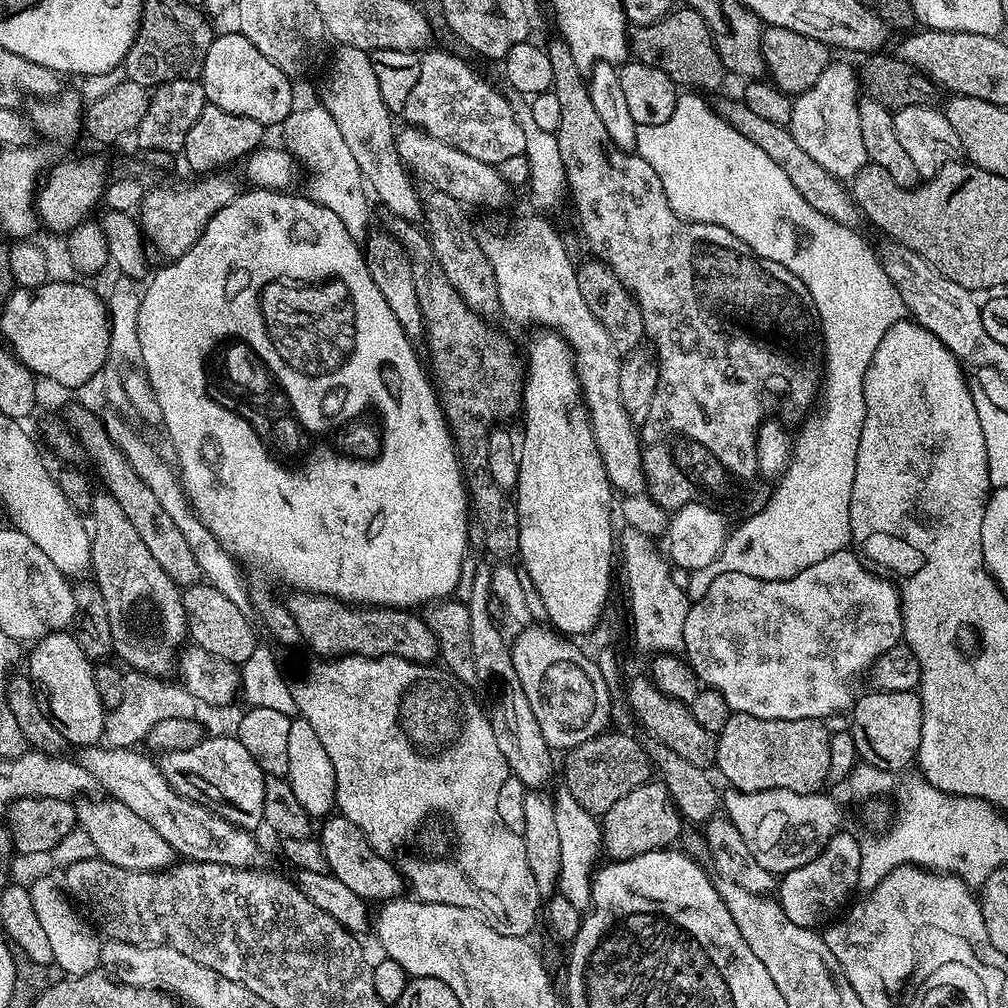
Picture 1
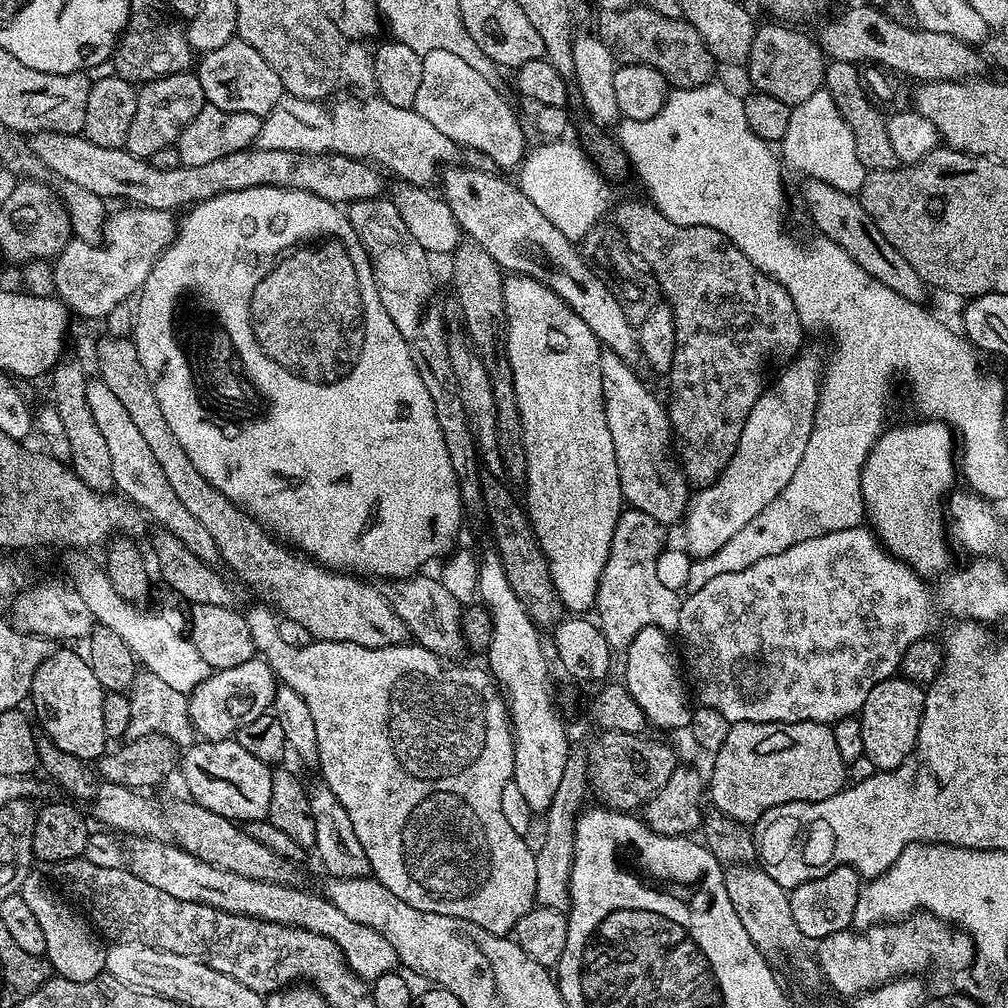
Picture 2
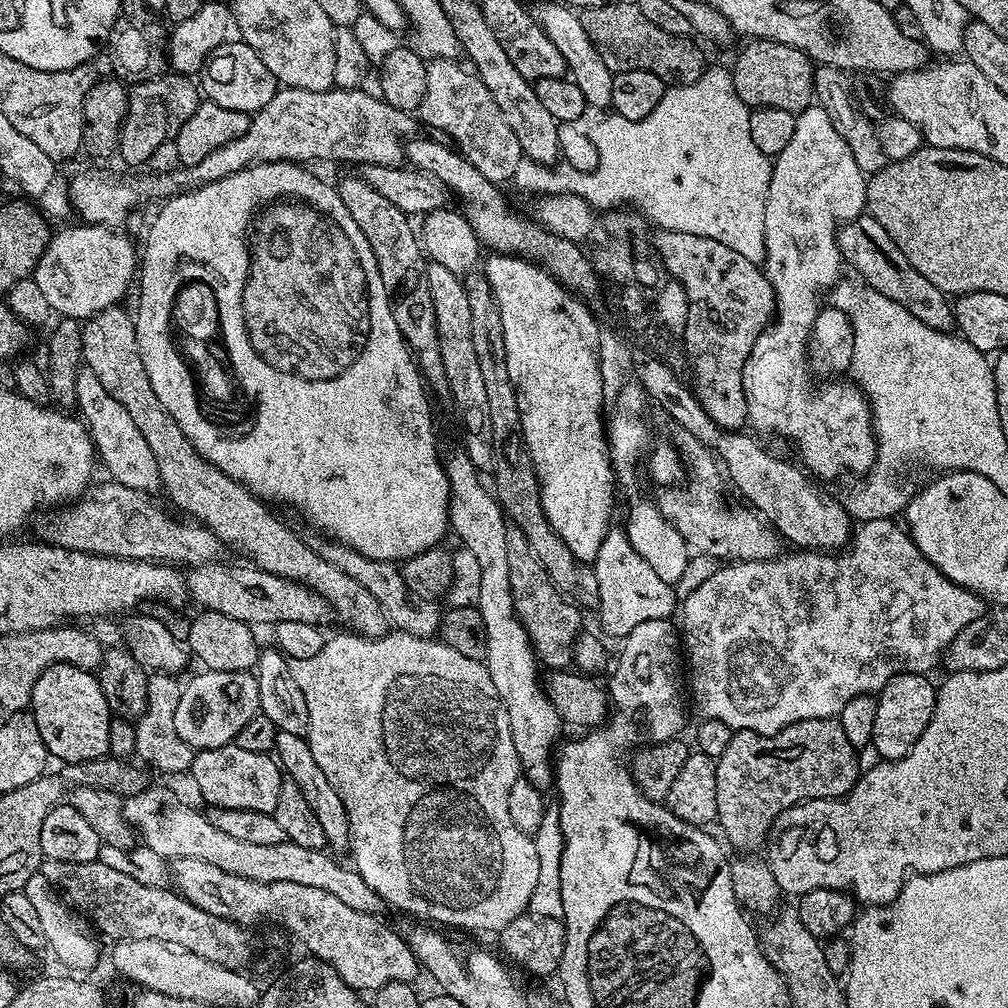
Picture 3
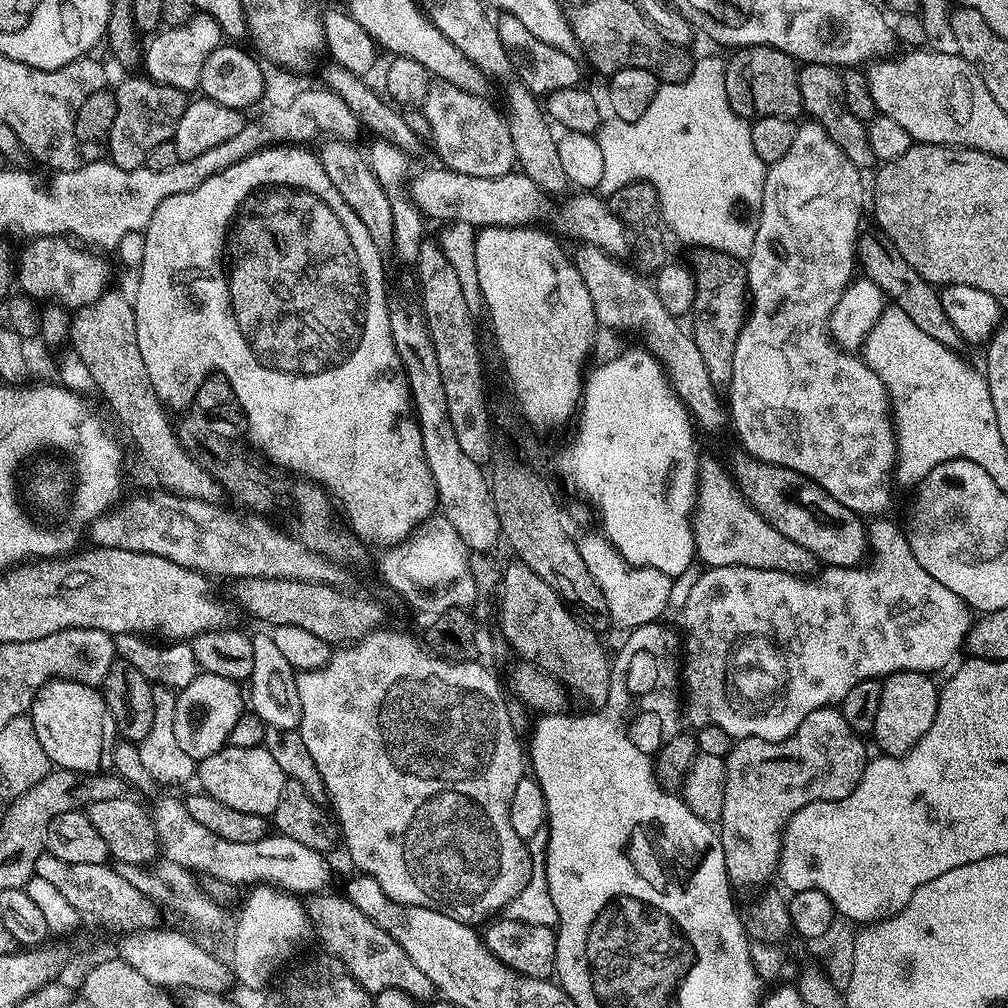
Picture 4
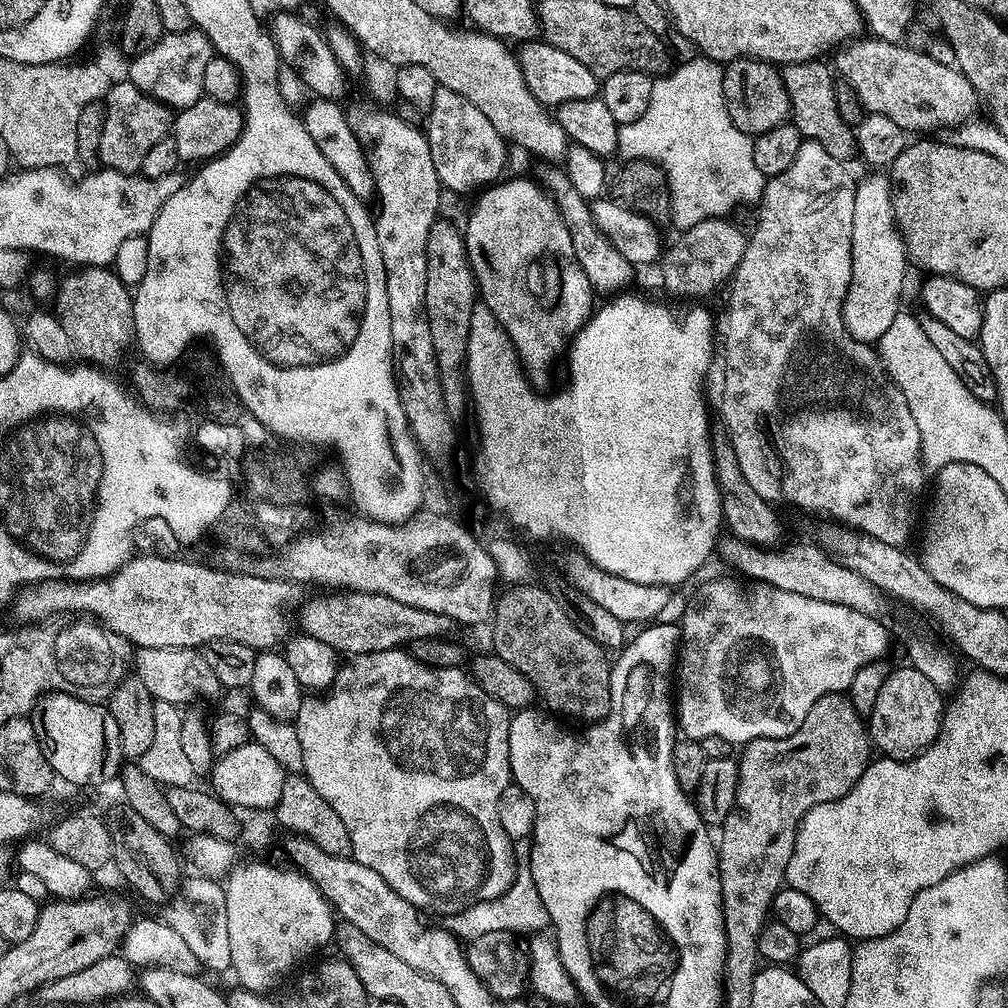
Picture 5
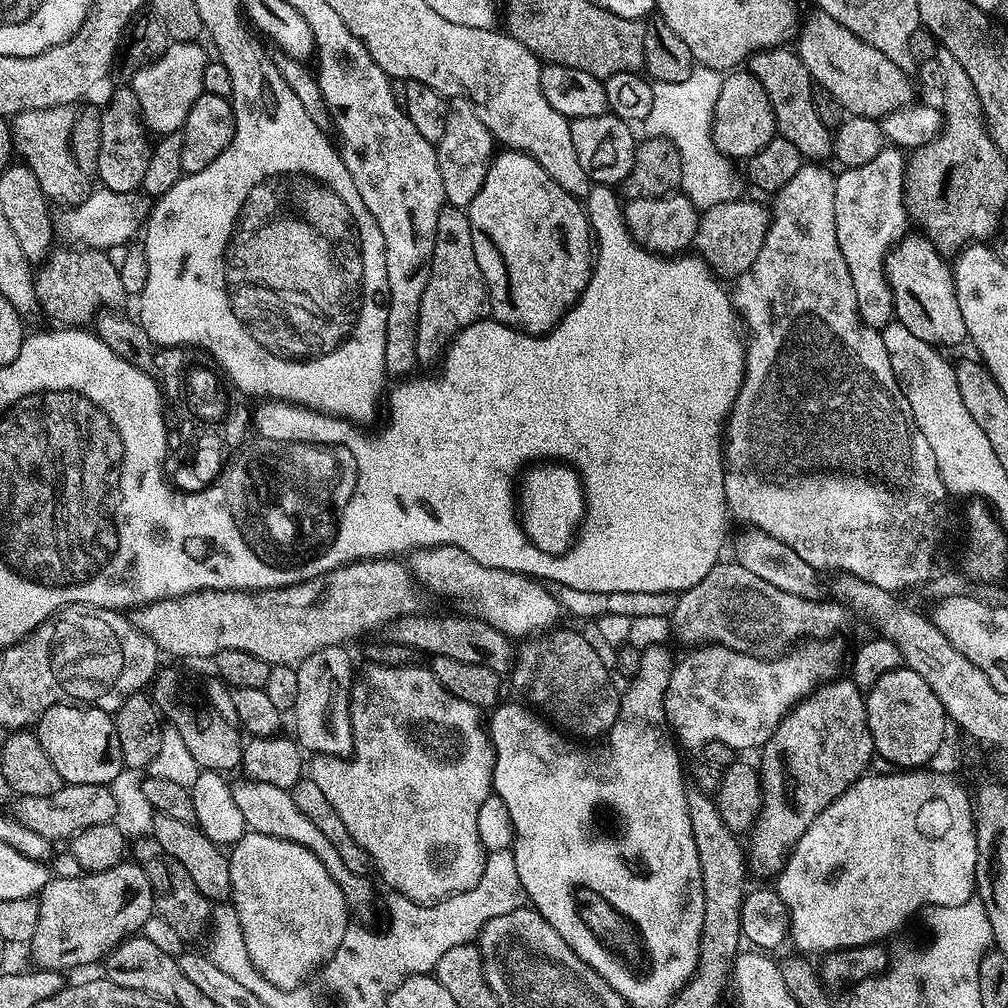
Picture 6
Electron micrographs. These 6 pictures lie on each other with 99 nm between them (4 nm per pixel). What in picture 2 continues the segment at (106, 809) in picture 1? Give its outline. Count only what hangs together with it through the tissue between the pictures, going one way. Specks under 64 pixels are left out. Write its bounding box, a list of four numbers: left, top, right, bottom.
[126,836,397,982]

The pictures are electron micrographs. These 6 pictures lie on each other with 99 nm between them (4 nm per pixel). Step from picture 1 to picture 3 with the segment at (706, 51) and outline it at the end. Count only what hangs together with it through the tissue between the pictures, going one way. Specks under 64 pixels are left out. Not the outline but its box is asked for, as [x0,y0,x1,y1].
[582,2,706,86]

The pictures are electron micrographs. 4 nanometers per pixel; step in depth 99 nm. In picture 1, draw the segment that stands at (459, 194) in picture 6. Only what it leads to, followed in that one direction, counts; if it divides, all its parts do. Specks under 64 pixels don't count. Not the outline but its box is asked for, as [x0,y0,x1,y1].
[403,51,526,165]

